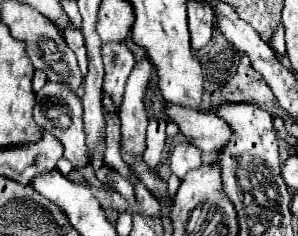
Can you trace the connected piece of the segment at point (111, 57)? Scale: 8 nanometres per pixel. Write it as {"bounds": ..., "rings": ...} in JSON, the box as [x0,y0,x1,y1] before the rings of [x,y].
{"bounds":[101,41,135,105],"rings":[[[119,41],[119,43],[105,43],[101,47],[101,57],[105,65],[103,91],[109,93],[117,101],[117,105],[121,105],[127,77],[135,65],[135,55],[125,41]]]}

